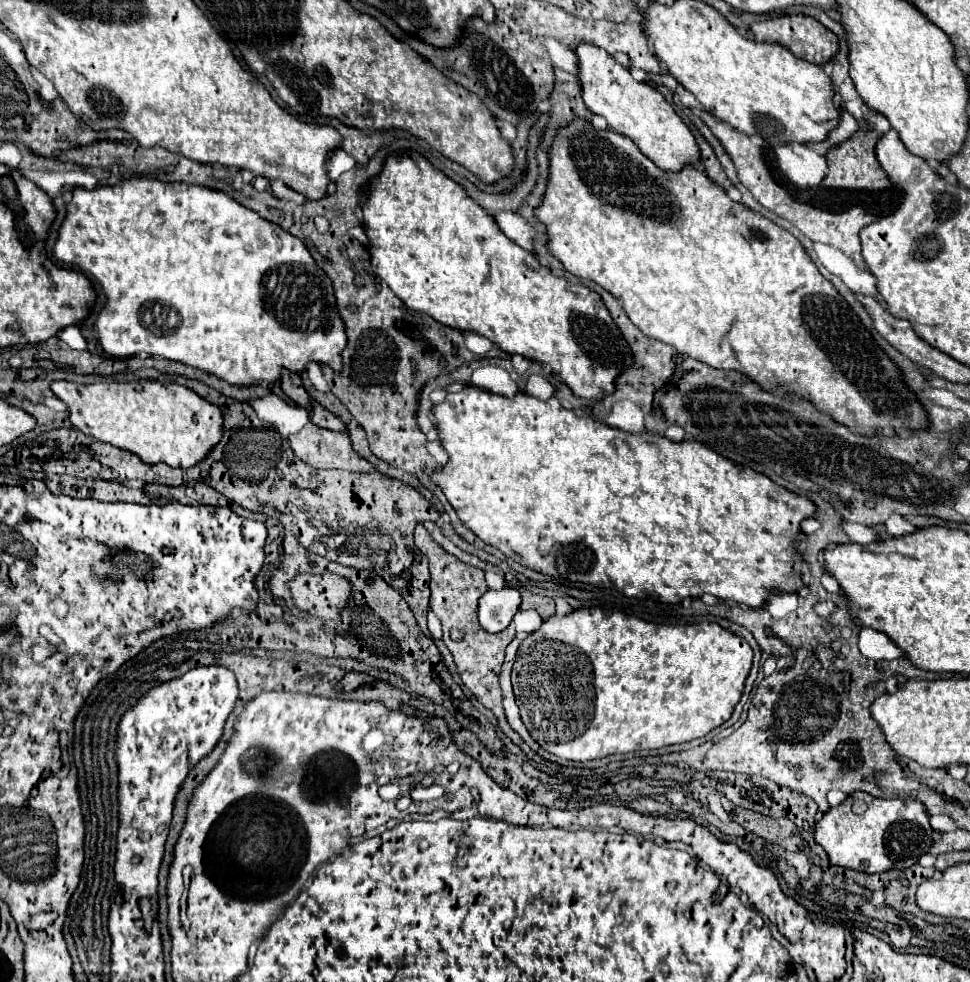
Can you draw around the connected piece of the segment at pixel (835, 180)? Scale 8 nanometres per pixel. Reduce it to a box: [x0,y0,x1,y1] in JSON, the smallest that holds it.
[824,130,890,190]

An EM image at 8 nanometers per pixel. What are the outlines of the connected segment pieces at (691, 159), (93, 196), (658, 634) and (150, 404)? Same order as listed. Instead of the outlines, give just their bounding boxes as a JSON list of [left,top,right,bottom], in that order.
[[574,42,700,172],[52,178,346,386],[512,608,752,762],[50,380,222,468]]

